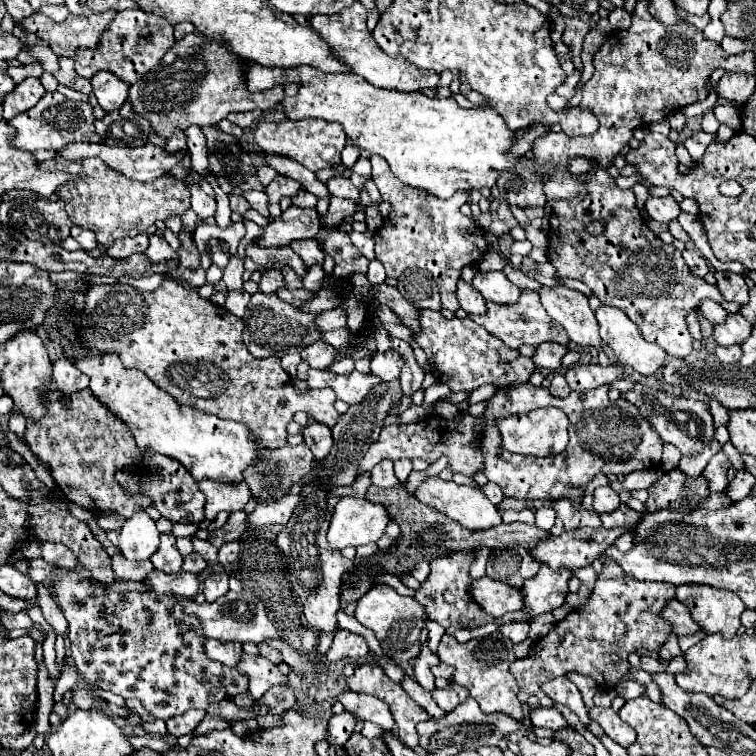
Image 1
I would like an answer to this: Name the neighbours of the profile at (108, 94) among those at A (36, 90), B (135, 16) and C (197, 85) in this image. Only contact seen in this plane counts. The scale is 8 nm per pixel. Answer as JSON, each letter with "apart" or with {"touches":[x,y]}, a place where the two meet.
{"A":"apart","B":{"touches":[113,74]},"C":{"touches":[128,91]}}

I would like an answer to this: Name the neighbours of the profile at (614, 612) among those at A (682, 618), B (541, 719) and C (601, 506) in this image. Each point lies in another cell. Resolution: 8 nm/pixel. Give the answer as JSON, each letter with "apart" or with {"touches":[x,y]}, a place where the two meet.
{"A":{"touches":[661,615]},"B":{"touches":[541,707]},"C":"apart"}

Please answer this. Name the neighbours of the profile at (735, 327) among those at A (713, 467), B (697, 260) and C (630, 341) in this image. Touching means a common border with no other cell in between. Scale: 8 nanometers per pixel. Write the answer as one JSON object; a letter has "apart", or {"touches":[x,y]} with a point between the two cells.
{"A":"apart","B":"apart","C":"apart"}

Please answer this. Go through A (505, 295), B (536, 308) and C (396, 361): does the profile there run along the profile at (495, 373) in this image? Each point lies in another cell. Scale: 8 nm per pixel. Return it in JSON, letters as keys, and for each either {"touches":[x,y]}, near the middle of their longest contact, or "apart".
{"A":"apart","B":{"touches":[492,333]},"C":"apart"}

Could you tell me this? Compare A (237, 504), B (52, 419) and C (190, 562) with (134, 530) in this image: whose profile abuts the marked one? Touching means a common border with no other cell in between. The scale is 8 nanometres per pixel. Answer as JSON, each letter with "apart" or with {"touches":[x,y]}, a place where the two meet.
{"A":"apart","B":{"touches":[135,511]},"C":"apart"}

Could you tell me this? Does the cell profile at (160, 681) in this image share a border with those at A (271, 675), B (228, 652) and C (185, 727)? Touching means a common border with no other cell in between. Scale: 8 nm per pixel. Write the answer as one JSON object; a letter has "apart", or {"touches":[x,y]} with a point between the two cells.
{"A":{"touches":[246,676]},"B":{"touches":[213,659]},"C":{"touches":[185,711]}}

